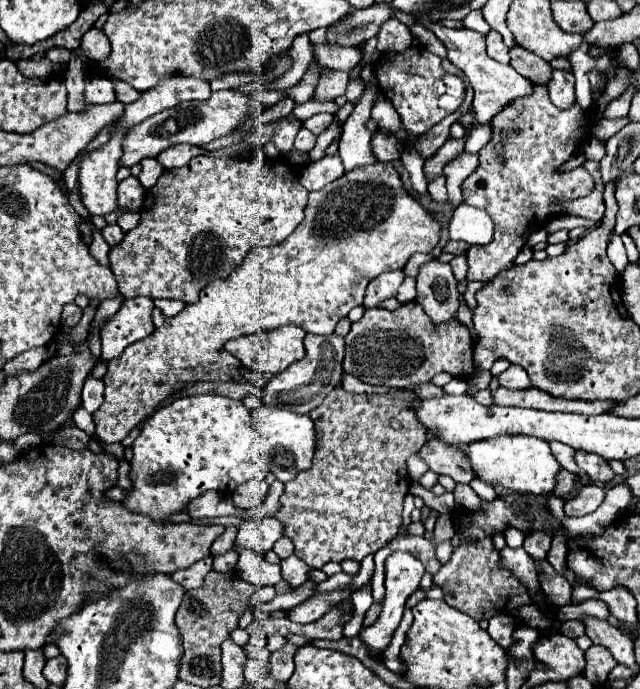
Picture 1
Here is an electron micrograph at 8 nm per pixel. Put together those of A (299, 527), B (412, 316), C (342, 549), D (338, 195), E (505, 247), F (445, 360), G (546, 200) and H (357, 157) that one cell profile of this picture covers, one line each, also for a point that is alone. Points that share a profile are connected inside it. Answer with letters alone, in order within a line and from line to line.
A C
B F
D
E G
H

